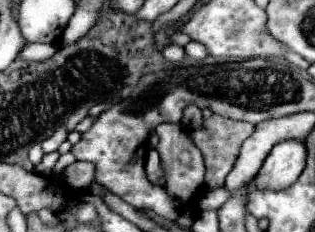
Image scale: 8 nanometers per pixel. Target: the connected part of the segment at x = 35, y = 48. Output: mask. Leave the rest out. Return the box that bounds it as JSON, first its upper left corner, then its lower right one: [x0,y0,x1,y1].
[19,43,55,61]

